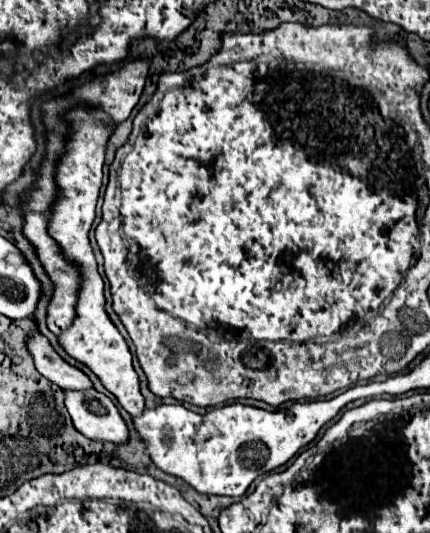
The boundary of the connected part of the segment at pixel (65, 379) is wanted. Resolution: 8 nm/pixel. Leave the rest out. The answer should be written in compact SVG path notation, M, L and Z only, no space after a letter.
M33 332L27 338L27 350L33 358L35 370L45 376L49 382L57 384L63 390L87 390L91 388L91 380L75 366L67 364L49 344L49 340L41 332Z

